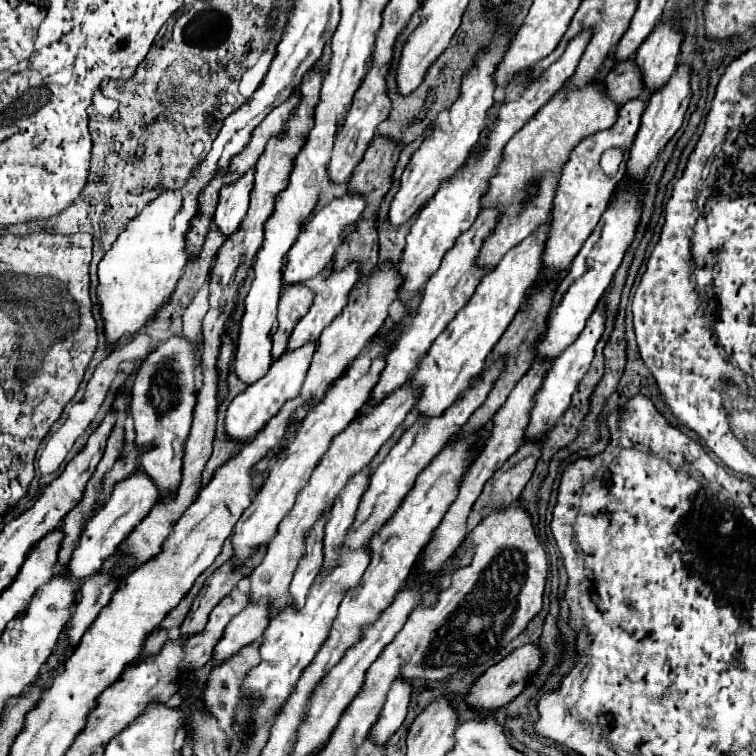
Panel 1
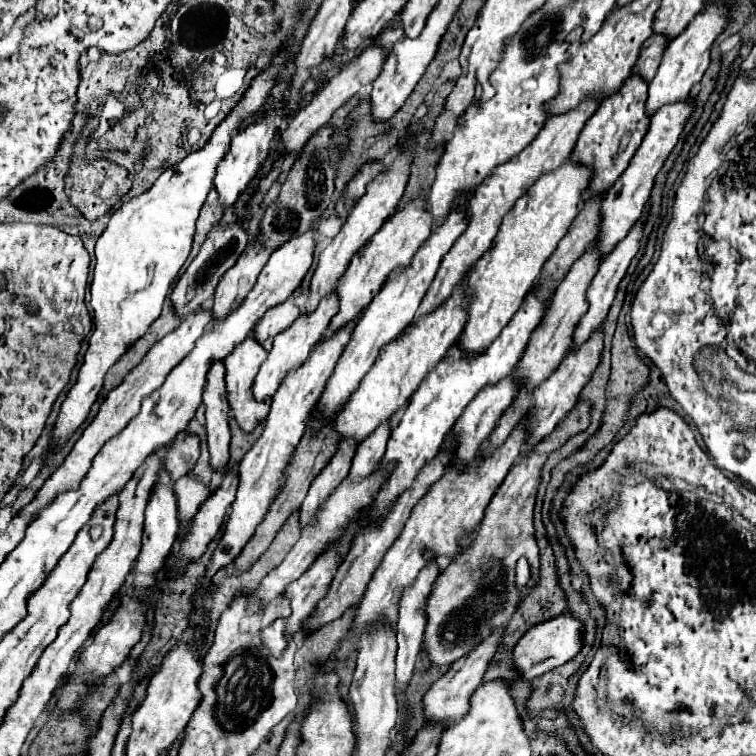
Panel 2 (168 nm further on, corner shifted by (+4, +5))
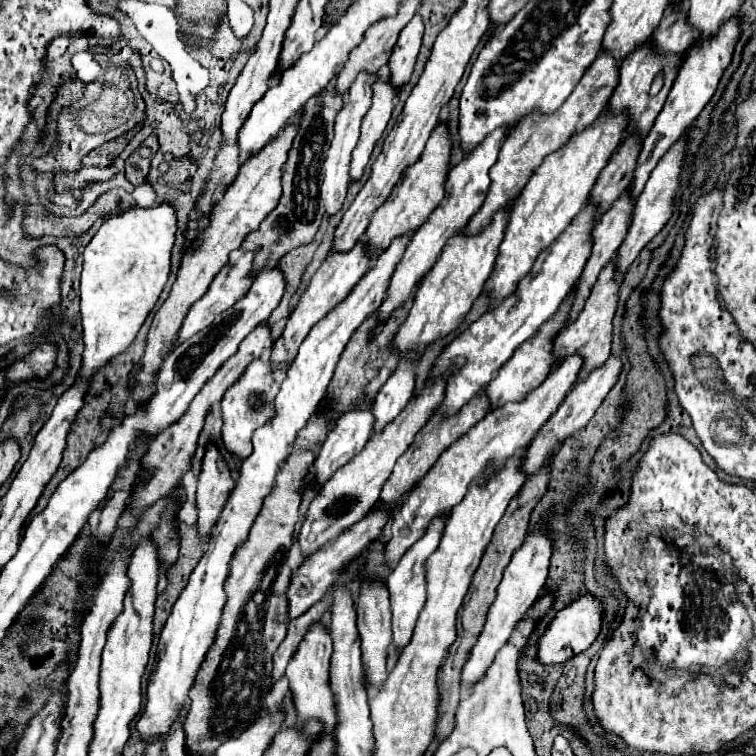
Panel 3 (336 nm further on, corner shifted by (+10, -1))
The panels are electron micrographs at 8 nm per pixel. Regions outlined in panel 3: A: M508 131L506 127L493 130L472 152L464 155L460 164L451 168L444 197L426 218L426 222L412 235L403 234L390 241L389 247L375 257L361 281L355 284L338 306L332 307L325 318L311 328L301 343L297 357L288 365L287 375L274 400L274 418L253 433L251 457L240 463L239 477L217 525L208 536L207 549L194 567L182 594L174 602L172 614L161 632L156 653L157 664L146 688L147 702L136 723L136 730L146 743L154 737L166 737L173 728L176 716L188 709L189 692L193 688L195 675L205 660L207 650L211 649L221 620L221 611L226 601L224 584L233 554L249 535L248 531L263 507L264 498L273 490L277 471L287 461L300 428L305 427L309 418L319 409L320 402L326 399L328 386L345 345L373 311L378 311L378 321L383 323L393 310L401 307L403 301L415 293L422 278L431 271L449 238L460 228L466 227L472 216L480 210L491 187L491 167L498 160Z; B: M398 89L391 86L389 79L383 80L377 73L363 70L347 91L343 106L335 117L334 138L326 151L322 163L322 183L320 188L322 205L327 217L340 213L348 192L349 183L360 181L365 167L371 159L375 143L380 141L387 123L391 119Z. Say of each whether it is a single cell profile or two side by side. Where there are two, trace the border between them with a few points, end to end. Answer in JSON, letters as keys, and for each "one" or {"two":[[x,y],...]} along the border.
{"A":{"two":[[412,235],[388,281],[385,296],[377,308],[378,310]]},"B":{"two":[[378,77],[372,84],[371,102],[362,117],[359,137],[351,153],[350,181]]}}

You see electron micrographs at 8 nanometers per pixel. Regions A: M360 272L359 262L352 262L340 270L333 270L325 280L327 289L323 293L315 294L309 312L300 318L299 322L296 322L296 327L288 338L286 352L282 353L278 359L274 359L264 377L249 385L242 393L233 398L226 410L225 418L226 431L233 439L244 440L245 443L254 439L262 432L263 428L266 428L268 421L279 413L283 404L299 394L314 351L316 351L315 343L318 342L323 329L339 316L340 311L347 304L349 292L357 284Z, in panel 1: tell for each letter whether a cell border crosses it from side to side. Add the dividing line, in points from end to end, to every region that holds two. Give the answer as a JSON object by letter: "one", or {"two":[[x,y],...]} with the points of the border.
{"A":{"two":[[314,343],[301,344],[292,351],[286,352]]}}

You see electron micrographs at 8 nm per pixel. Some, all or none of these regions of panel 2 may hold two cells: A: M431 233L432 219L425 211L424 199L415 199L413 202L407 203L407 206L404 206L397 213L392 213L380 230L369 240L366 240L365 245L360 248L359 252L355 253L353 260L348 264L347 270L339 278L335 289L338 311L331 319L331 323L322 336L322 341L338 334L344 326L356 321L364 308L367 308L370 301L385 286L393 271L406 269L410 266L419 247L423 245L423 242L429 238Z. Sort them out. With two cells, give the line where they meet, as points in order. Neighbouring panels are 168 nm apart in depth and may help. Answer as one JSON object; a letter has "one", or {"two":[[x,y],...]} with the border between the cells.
{"A":"one"}

